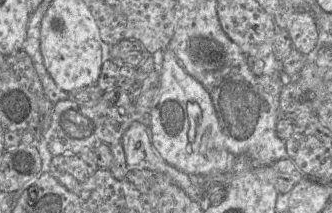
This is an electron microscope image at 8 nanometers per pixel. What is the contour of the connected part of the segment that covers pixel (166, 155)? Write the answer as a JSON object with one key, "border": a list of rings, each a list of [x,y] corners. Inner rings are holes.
{"border":[[[169,49],[163,51],[160,89],[156,97],[156,104],[149,111],[149,119],[152,146],[168,164],[191,176],[231,172],[231,157],[234,156],[226,149],[224,136],[208,91],[179,65]]]}

